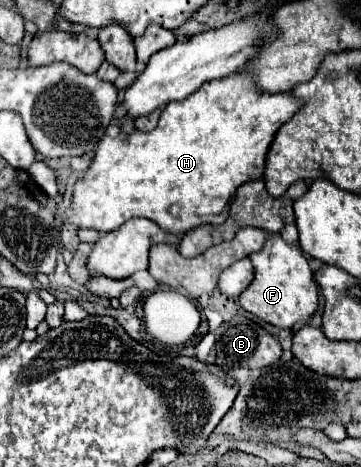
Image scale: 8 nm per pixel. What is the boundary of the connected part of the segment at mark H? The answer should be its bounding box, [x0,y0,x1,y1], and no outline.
[64,74,300,234]

